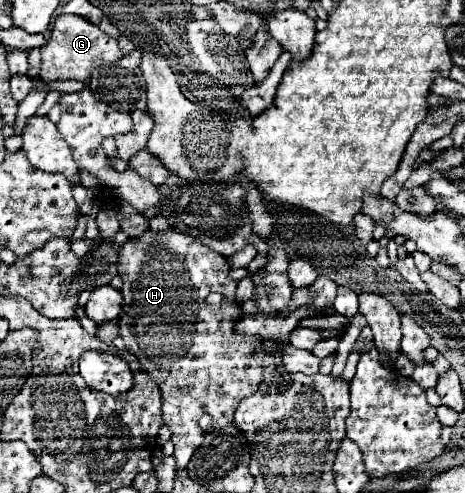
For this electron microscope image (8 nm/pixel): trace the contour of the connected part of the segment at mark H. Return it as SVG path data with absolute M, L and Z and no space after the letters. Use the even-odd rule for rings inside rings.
M168 229L166 233L156 233L156 231L146 231L142 237L136 237L134 241L128 241L120 247L120 261L118 261L118 275L122 277L124 285L122 285L122 297L124 297L124 305L122 305L122 313L120 313L120 327L122 327L122 337L128 341L128 351L132 355L138 357L138 361L142 363L144 371L158 383L160 387L160 393L162 393L162 415L164 415L164 423L170 427L172 431L172 443L174 443L174 457L176 457L176 467L178 469L184 469L192 457L192 453L200 447L202 443L202 437L204 437L204 431L198 427L198 419L202 417L202 413L210 413L212 415L212 427L214 429L222 429L226 425L230 425L234 421L234 411L236 407L240 405L240 401L252 393L256 393L258 389L258 383L262 381L262 367L258 363L254 363L250 359L250 353L254 351L254 347L260 345L260 337L240 337L240 335L234 335L232 329L234 329L234 323L240 319L240 305L234 303L236 299L236 281L232 281L228 277L228 271L230 271L230 265L228 261L212 251L210 247L202 245L198 239L194 239L192 235L184 235L180 231L174 231L174 229ZM208 293L222 293L224 295L224 301L220 305L208 305L206 303L206 295Z

